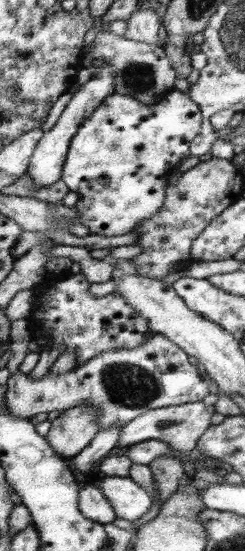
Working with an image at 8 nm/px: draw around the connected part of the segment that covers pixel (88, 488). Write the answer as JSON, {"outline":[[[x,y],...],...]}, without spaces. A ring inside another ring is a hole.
{"outline":[[[85,482],[79,493],[79,507],[89,519],[99,523],[113,523],[116,518],[109,501],[102,494],[102,489],[95,486],[92,482]]]}

